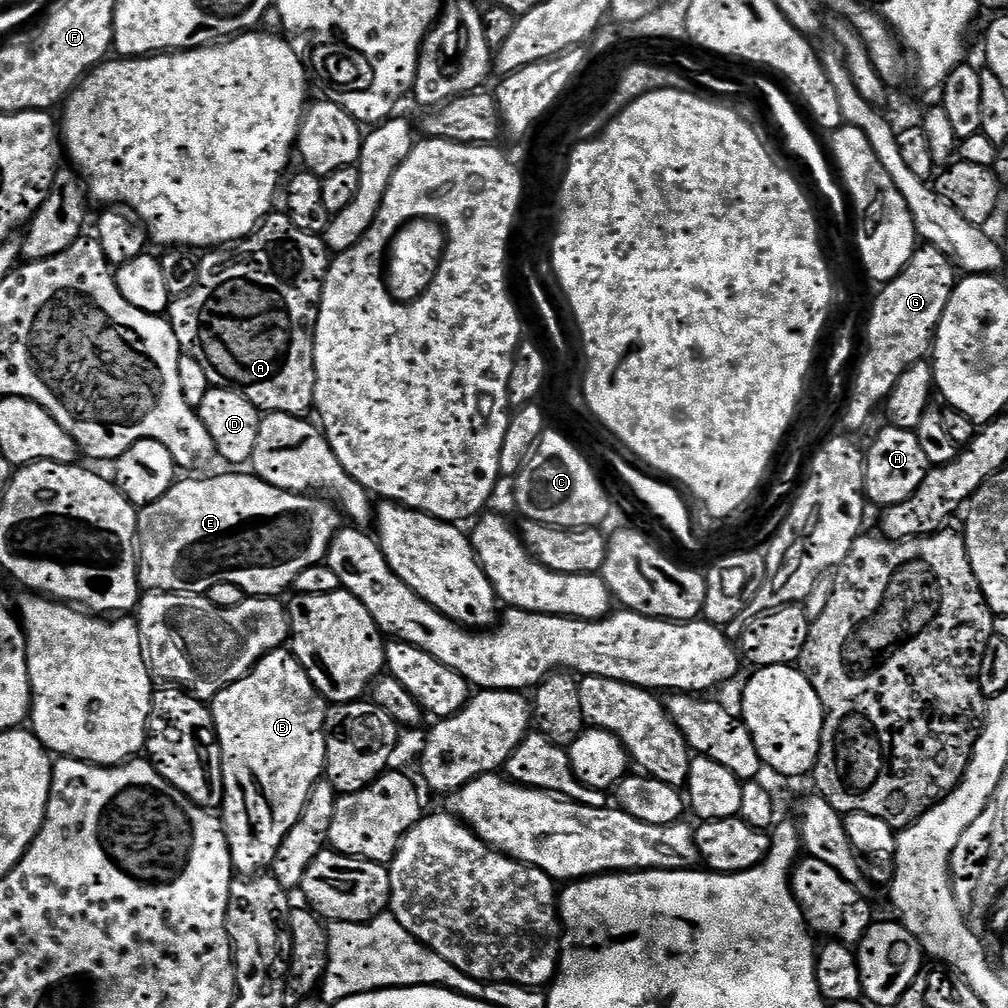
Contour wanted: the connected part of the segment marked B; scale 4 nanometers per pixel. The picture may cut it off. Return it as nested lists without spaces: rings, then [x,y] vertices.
[[[282,647],[263,656],[238,682],[223,688],[210,702],[210,707],[222,758],[224,833],[233,869],[247,878],[271,869],[274,854],[278,854],[278,846],[282,846],[282,838],[290,834],[290,826],[298,822],[310,798],[310,790],[324,776],[324,723],[329,705],[310,682],[295,654]]]

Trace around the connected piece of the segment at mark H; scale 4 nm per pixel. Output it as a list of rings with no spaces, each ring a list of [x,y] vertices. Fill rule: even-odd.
[[[884,426],[884,429],[873,438],[872,445],[867,445],[866,448],[864,458],[865,497],[867,497],[871,503],[873,500],[874,503],[880,504],[879,507],[881,509],[894,506],[898,502],[906,502],[906,498],[910,498],[910,494],[914,494],[914,490],[918,490],[918,486],[922,486],[922,478],[926,478],[929,467],[930,465],[926,458],[926,453],[922,451],[922,446],[918,443],[915,432]]]

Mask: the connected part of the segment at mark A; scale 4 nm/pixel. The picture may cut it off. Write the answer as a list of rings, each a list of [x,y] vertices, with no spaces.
[[[273,211],[258,227],[251,232],[245,240],[237,240],[236,243],[222,248],[214,248],[205,251],[199,257],[200,277],[193,289],[184,296],[177,296],[171,301],[166,313],[167,319],[172,325],[174,334],[180,343],[183,355],[195,358],[202,362],[202,370],[206,370],[206,378],[213,388],[229,388],[240,392],[262,414],[281,412],[291,416],[304,416],[313,411],[316,403],[316,367],[314,366],[314,334],[318,322],[318,310],[322,298],[322,286],[328,273],[330,253],[324,244],[323,235],[315,236],[306,230],[298,230],[294,222],[283,211]]]

